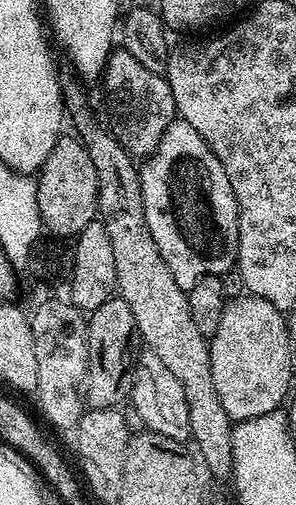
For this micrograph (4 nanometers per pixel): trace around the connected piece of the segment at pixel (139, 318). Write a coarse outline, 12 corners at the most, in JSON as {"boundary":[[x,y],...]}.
{"boundary":[[73,70],[73,134],[145,350],[184,385],[201,466],[229,480],[234,423],[207,336],[144,221],[140,170],[98,127]]}

